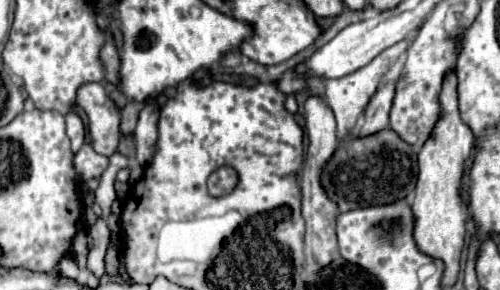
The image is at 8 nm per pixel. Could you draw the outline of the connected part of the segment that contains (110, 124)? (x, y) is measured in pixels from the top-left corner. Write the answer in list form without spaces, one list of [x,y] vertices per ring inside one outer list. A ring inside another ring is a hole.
[[[98,82],[82,84],[82,88],[78,88],[76,92],[76,104],[88,114],[88,136],[90,136],[90,144],[94,146],[94,150],[104,156],[114,154],[118,140],[120,140],[120,110],[108,98],[104,86]]]

